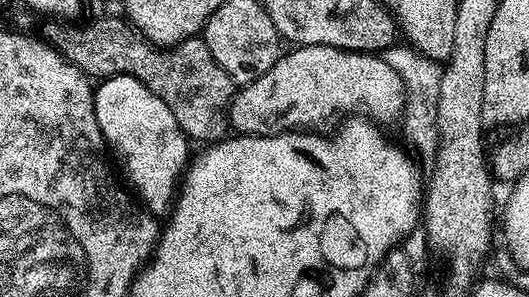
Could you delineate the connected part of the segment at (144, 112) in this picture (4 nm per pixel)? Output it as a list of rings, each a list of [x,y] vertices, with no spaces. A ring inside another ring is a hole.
[[[125,74],[103,79],[95,87],[94,97],[98,128],[102,128],[102,136],[118,166],[120,161],[126,182],[128,177],[127,185],[151,214],[167,215],[190,161],[190,139],[182,132],[178,120],[174,120],[174,112],[170,112],[146,84]]]

